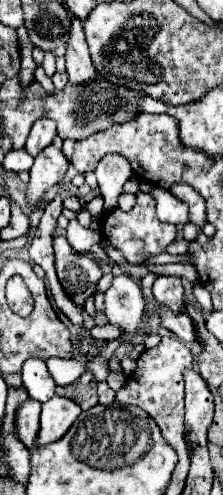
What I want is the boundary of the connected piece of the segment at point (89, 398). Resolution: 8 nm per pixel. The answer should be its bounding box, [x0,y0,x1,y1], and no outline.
[56,372,98,410]

